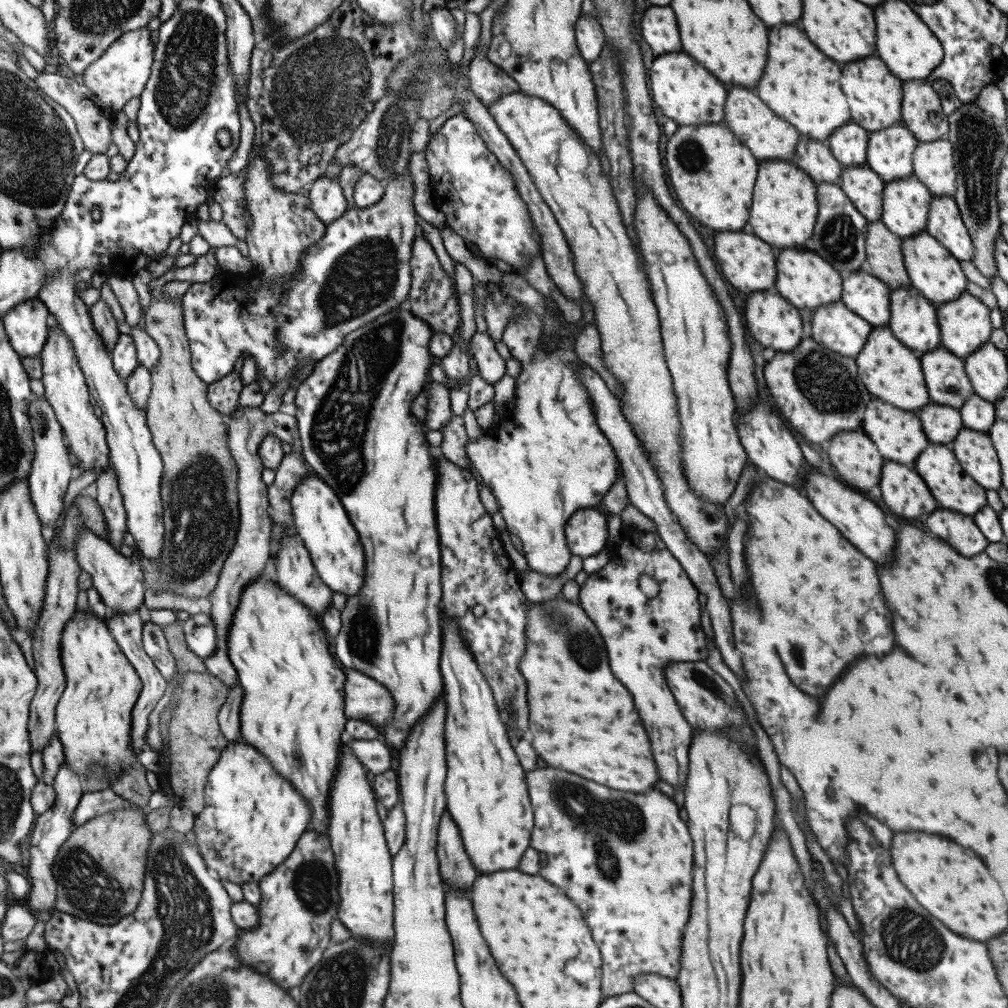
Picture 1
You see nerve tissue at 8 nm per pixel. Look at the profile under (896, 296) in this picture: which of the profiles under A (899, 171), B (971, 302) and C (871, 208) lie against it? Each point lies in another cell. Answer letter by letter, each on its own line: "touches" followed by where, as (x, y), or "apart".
A: apart
B: touches (937, 325)
C: apart

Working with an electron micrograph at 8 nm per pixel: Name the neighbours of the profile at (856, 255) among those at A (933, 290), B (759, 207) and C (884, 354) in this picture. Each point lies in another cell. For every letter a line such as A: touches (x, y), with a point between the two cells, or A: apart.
A: apart
B: touches (816, 210)
C: apart

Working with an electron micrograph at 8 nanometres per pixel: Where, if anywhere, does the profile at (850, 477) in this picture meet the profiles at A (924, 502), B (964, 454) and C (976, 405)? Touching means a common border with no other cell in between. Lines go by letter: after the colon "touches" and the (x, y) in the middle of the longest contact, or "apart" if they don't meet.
A: touches (880, 471)
B: apart
C: apart

